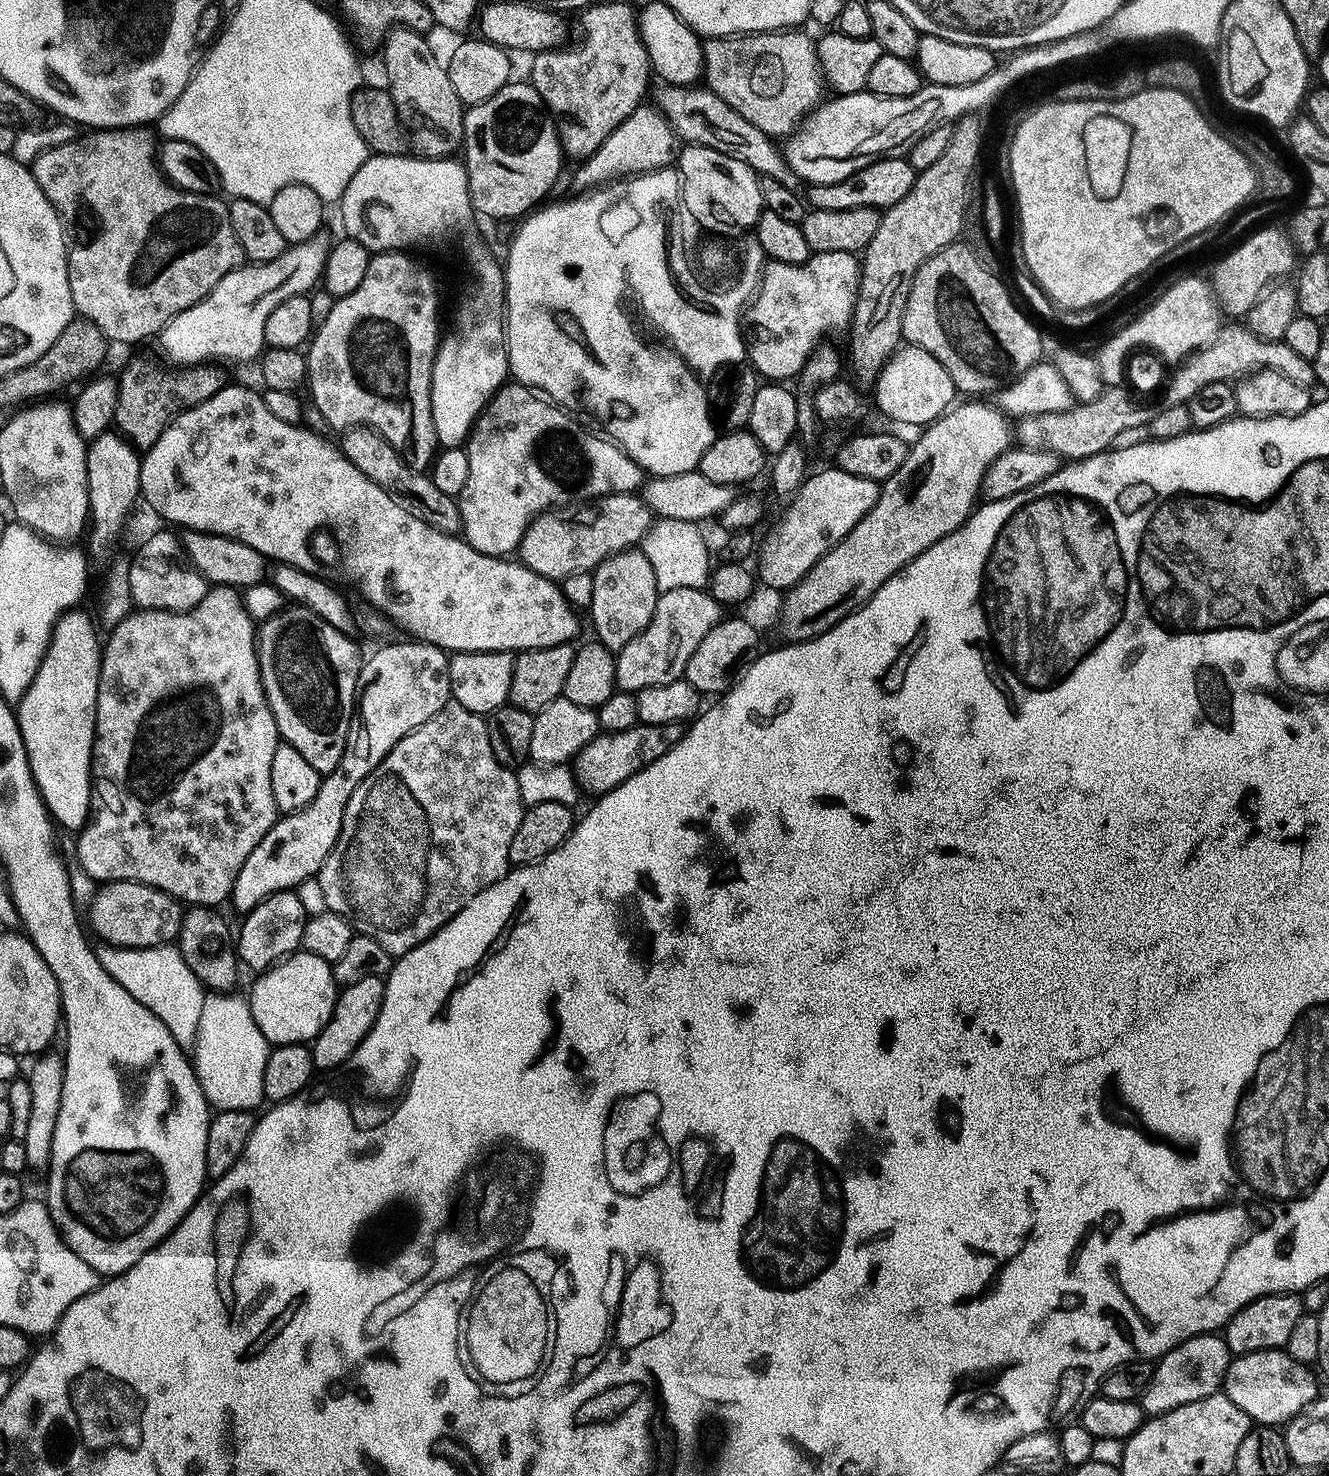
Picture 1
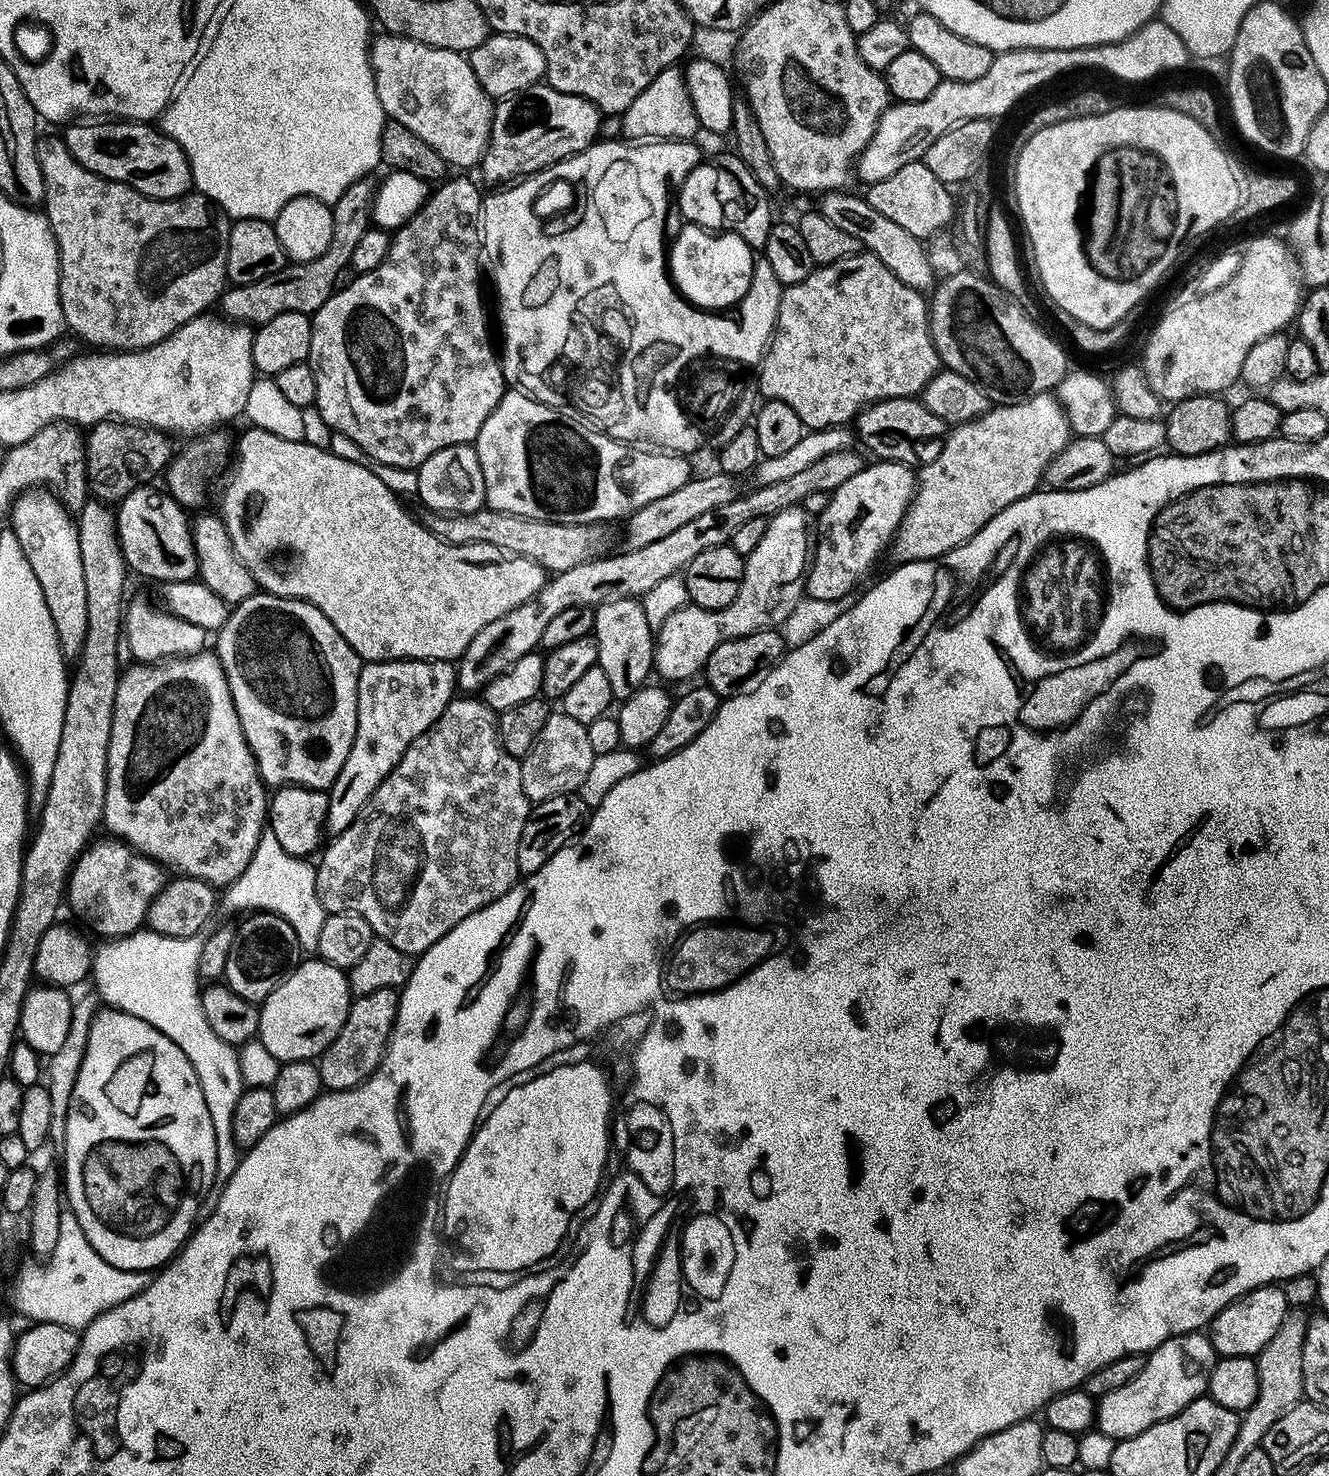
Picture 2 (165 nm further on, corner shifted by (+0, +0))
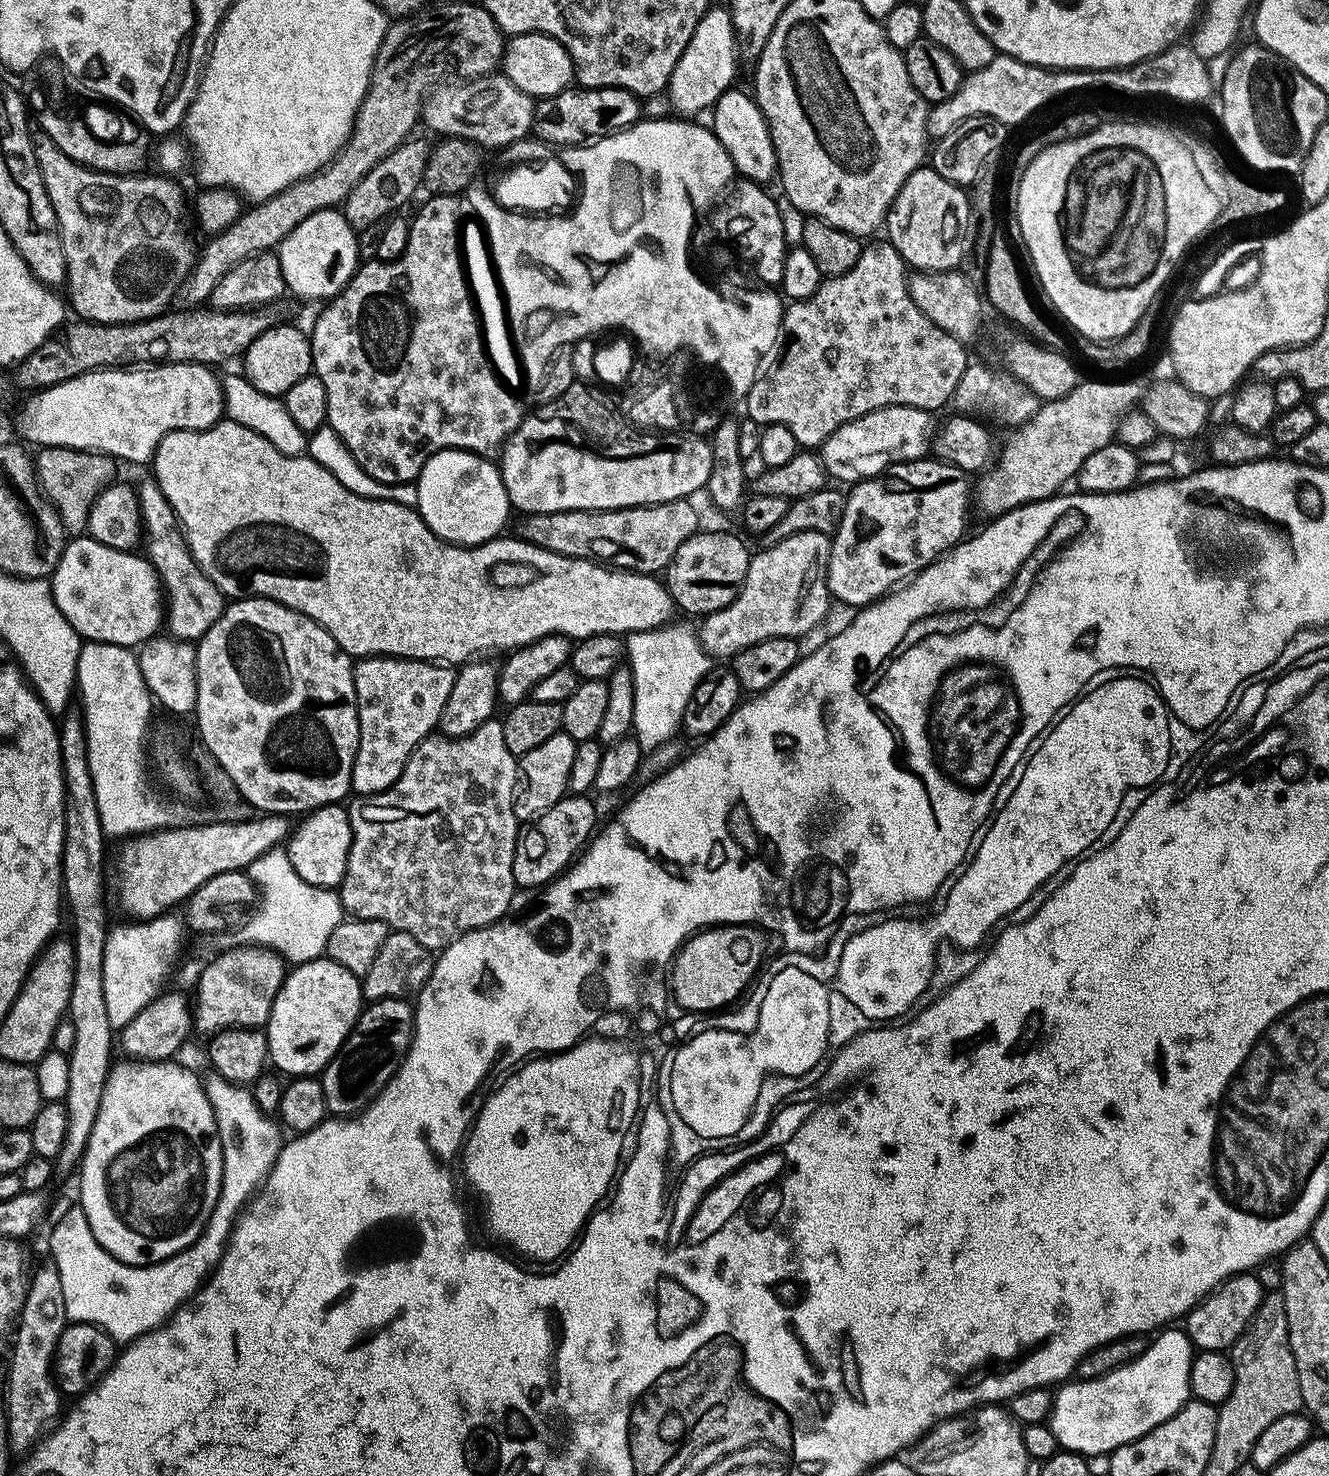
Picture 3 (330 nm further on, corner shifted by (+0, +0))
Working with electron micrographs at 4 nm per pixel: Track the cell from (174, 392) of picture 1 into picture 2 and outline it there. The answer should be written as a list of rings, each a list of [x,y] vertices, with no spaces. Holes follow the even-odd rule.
[[[115,419],[102,420],[91,425],[86,436],[88,442],[88,478],[95,489],[95,499],[101,502],[119,502],[135,488],[153,483],[156,475],[163,473],[172,463],[174,447],[169,433],[159,428],[148,428],[144,424],[117,422]]]

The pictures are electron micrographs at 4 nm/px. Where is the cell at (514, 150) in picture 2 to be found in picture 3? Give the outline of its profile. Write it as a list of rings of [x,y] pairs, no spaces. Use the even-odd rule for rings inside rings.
[[[580,88],[560,92],[537,103],[534,132],[552,144],[548,146],[583,146],[637,123],[642,116],[640,104],[638,97],[621,88]]]

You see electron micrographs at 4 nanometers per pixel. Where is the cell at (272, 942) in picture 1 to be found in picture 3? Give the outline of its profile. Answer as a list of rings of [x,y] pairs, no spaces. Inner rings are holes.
[[[259,942],[225,948],[200,972],[194,996],[194,1028],[211,1038],[227,1028],[263,1029],[272,1013],[272,1003],[284,985],[286,961],[273,948]]]

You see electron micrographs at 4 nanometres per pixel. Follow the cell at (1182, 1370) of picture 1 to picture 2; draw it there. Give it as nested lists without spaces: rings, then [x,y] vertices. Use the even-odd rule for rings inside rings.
[[[1203,1331],[1172,1336],[1162,1346],[1147,1353],[1144,1365],[1128,1376],[1126,1386],[1099,1397],[1096,1406],[1095,1427],[1112,1436],[1116,1442],[1142,1434],[1159,1420],[1170,1418],[1182,1411],[1190,1402],[1201,1399],[1208,1391],[1208,1379],[1217,1362],[1211,1340]]]

